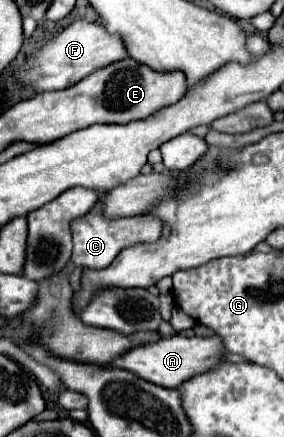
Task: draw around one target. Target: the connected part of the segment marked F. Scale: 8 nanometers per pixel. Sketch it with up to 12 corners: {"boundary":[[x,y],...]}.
{"boundary":[[73,21],[17,79],[37,93],[67,89],[127,59],[121,35]]}

